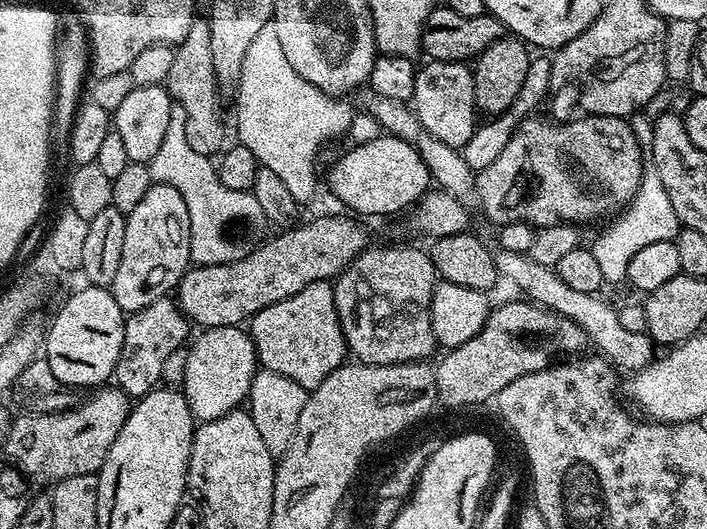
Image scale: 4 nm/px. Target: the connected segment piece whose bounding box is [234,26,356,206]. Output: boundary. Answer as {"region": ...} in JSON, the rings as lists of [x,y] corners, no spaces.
{"region":[[[271,26],[254,34],[234,95],[239,143],[254,154],[259,167],[278,174],[291,197],[300,206],[306,206],[316,192],[316,155],[320,147],[351,130],[355,110],[347,104],[347,99],[328,96],[318,90],[318,86],[310,86],[310,82],[290,66],[278,39],[278,30]]]}

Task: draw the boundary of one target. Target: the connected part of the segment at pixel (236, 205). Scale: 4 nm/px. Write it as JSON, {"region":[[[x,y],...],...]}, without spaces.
{"region":[[[173,103],[170,110],[170,127],[166,130],[166,138],[162,138],[162,146],[158,154],[148,164],[153,181],[157,184],[169,184],[182,194],[182,202],[186,202],[186,210],[190,214],[190,261],[193,265],[214,266],[243,258],[246,251],[236,240],[228,237],[228,227],[235,220],[245,220],[252,224],[263,217],[262,207],[258,206],[255,194],[242,190],[230,190],[222,186],[216,173],[217,165],[207,160],[205,153],[192,143],[188,136],[188,119],[186,110]]]}

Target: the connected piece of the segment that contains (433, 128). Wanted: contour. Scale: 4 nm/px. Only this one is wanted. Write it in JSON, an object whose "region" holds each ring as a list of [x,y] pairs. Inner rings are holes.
{"region":[[[433,60],[425,65],[425,68],[421,67],[417,71],[410,107],[415,112],[418,122],[422,122],[424,129],[434,134],[438,142],[446,142],[446,146],[462,150],[478,127],[472,68],[464,62],[441,60]]]}

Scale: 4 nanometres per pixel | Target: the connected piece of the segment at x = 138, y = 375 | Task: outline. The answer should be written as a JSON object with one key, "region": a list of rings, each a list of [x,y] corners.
{"region":[[[165,298],[150,302],[137,312],[127,313],[124,321],[122,350],[118,354],[114,373],[115,387],[121,388],[130,398],[139,398],[161,383],[162,366],[174,350],[185,347],[189,339],[190,321],[175,299]]]}

